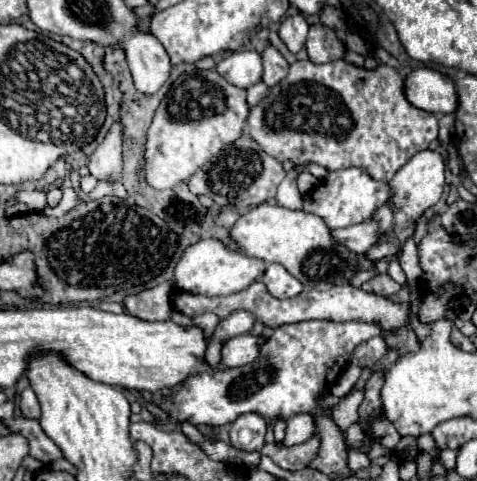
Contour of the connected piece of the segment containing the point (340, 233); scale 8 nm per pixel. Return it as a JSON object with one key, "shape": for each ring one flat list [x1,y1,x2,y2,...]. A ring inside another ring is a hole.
{"shape":[[366,221,344,229,334,229,332,233,336,233,336,239,344,241,344,245,348,245,354,253,366,253,378,239,378,223]]}

